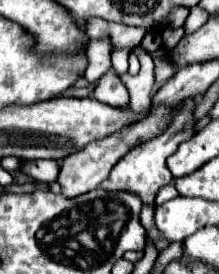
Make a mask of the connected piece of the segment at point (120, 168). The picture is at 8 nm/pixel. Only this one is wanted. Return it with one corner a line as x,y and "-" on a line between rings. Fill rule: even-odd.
191,106
191,110
183,110
183,114
179,114
179,118
175,118
175,122
171,124
171,130
167,130
167,134
153,138
151,142
145,142
143,146
139,146
139,150
131,150
131,154
127,154
127,158
121,158
113,166
109,178
101,184
101,188
111,190
111,192
131,192
131,194
137,194
143,204
153,204
159,188
173,182
173,176
167,170
165,160
179,148
179,144
183,140
189,140
193,136
193,108
195,106

